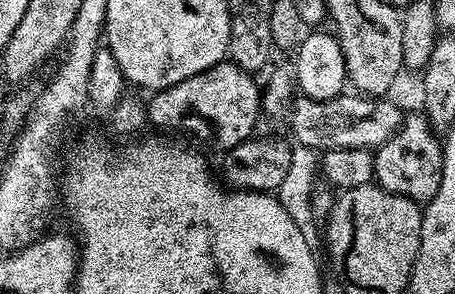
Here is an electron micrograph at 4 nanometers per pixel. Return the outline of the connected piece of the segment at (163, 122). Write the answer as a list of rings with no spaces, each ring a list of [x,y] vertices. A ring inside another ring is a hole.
[[[223,59],[218,65],[213,65],[208,71],[200,75],[192,75],[184,83],[176,83],[167,89],[157,90],[153,94],[154,98],[149,98],[149,124],[158,129],[171,129],[174,133],[187,133],[194,137],[214,137],[216,144],[222,151],[229,151],[237,147],[240,143],[249,141],[255,136],[258,125],[258,117],[263,116],[262,95],[260,81],[253,72],[242,70],[238,64],[230,59]]]

